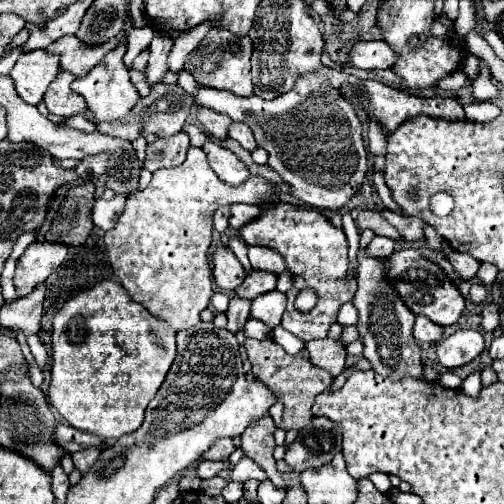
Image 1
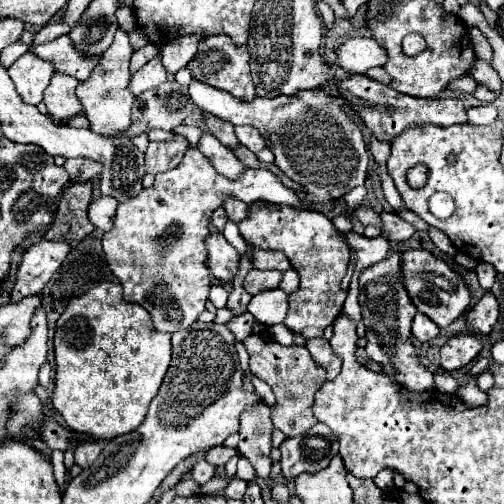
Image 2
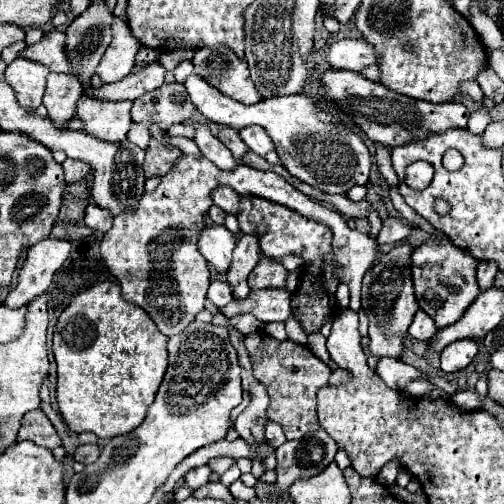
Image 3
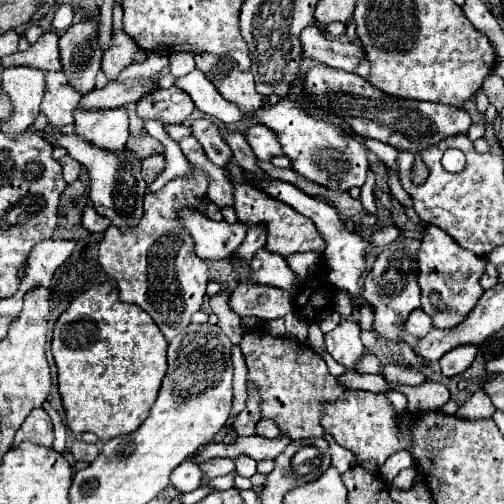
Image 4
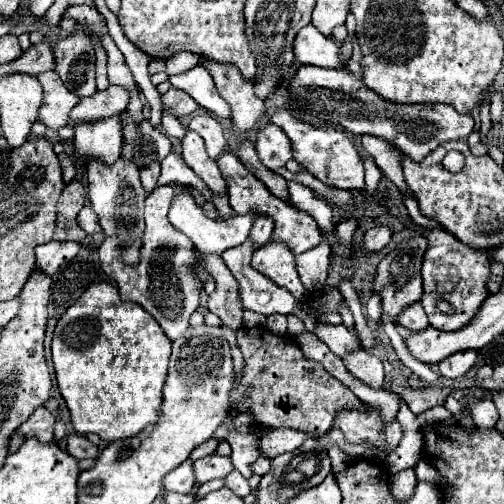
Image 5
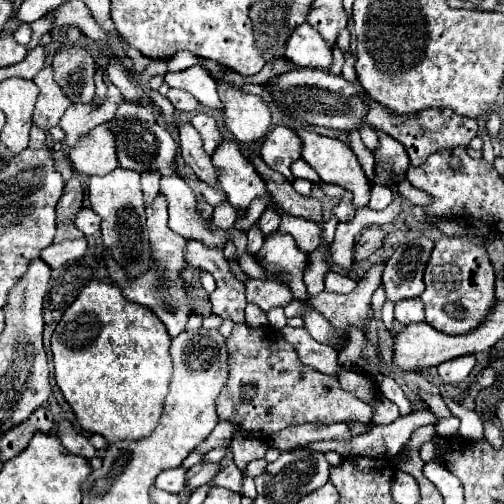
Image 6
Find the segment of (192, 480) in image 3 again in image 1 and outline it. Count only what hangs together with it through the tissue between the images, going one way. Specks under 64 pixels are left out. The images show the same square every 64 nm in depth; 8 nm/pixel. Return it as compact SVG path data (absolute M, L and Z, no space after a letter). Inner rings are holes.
M200 460L198 462L198 478L212 478L224 468L224 462L210 462L210 460Z

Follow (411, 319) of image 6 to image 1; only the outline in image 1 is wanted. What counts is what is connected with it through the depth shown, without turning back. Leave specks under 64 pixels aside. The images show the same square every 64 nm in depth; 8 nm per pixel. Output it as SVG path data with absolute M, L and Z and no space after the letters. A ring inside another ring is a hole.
M416 316L414 322L414 338L422 340L422 342L436 342L442 336L442 328L438 324L432 324L432 320L428 320L426 316Z

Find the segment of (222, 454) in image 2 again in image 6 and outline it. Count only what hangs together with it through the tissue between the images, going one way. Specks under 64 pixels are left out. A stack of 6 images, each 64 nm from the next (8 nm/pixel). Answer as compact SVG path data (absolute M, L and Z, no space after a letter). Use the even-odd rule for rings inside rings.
M200 462L200 464L192 466L192 468L186 472L186 492L190 494L190 492L194 492L196 488L204 486L206 482L210 482L210 480L216 476L218 470L220 470L220 464L204 464L204 462Z

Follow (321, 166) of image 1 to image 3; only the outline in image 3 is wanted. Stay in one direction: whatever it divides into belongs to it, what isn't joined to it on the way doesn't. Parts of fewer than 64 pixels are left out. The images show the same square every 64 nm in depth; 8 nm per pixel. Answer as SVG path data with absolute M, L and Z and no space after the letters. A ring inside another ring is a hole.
M190 74L184 82L194 106L210 120L218 122L230 128L244 128L250 124L262 126L268 136L274 140L278 154L282 158L284 168L298 180L330 194L346 194L352 186L360 184L364 186L368 182L370 174L370 152L362 138L348 128L346 124L340 124L330 116L328 112L320 110L318 104L304 96L280 96L280 98L266 98L260 100L254 106L244 106L228 96L224 96L220 90L212 88L206 80L202 80L198 74Z

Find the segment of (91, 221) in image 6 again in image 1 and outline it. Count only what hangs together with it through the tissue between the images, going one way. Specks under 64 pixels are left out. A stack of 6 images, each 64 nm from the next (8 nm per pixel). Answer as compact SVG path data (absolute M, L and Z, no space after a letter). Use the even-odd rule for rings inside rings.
M104 190L100 194L100 198L96 198L94 208L92 208L94 224L98 228L102 228L102 230L112 230L112 226L116 224L118 216L120 216L120 212L124 208L124 200L126 200L126 196Z

